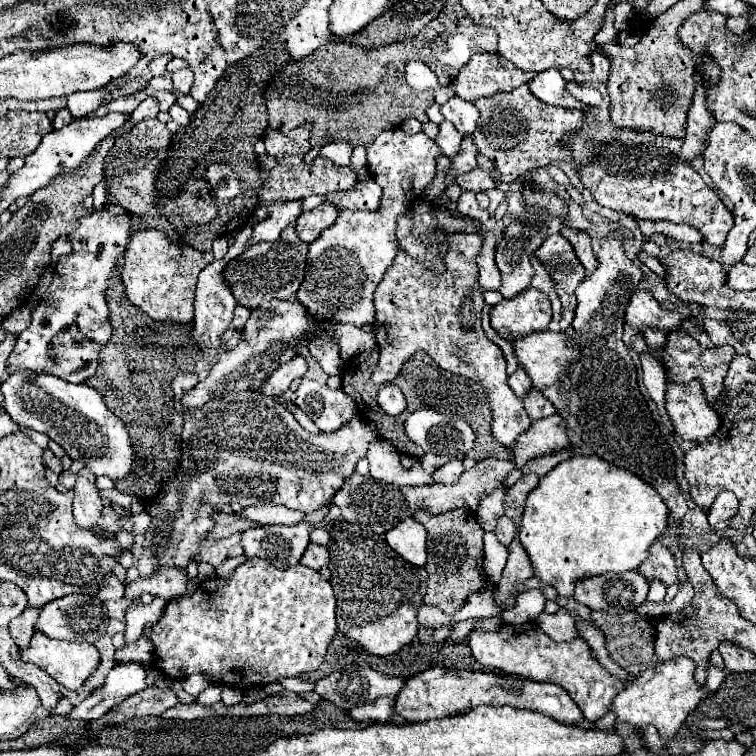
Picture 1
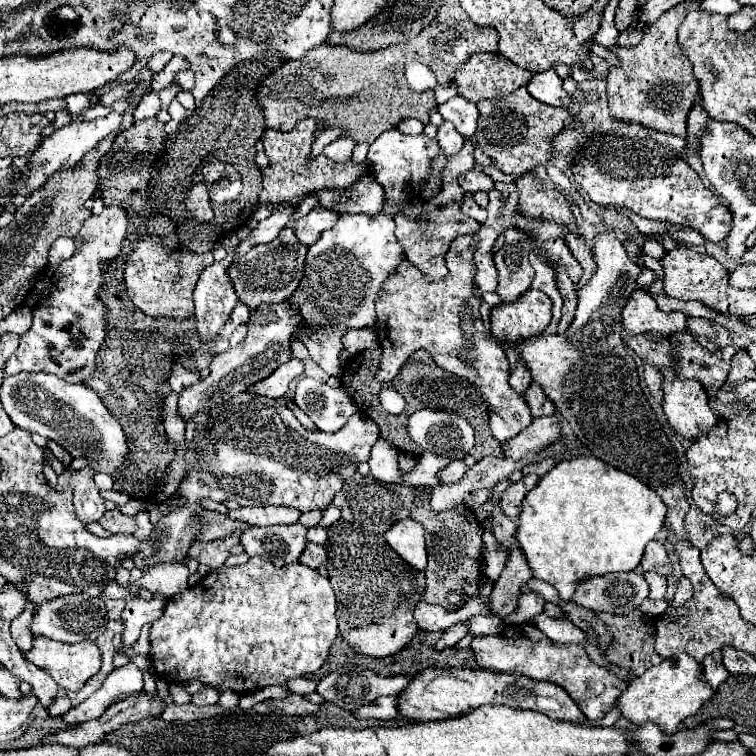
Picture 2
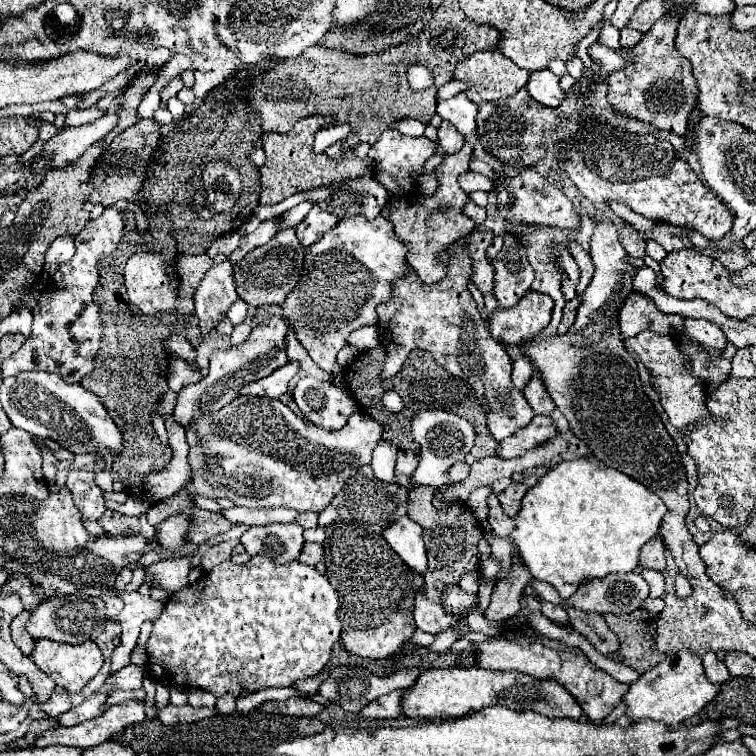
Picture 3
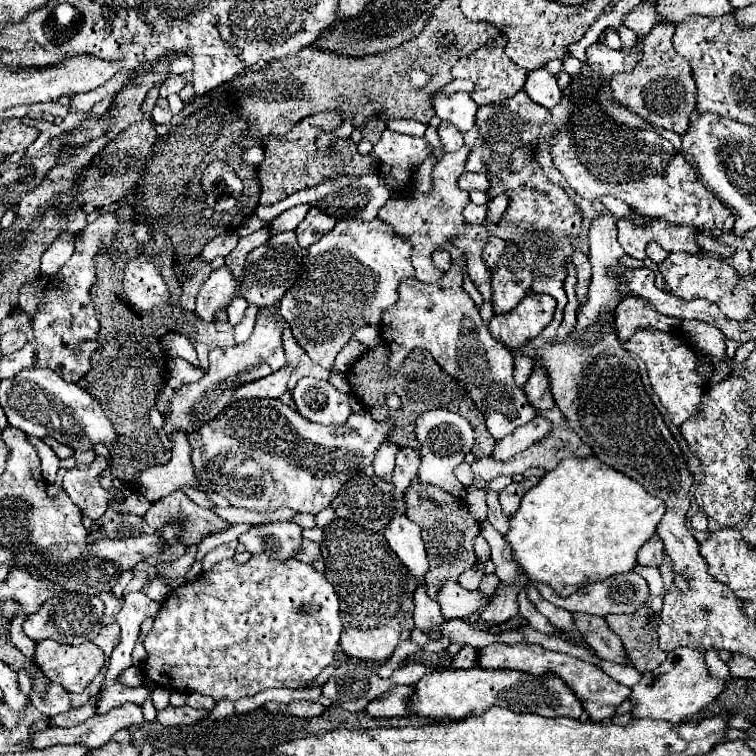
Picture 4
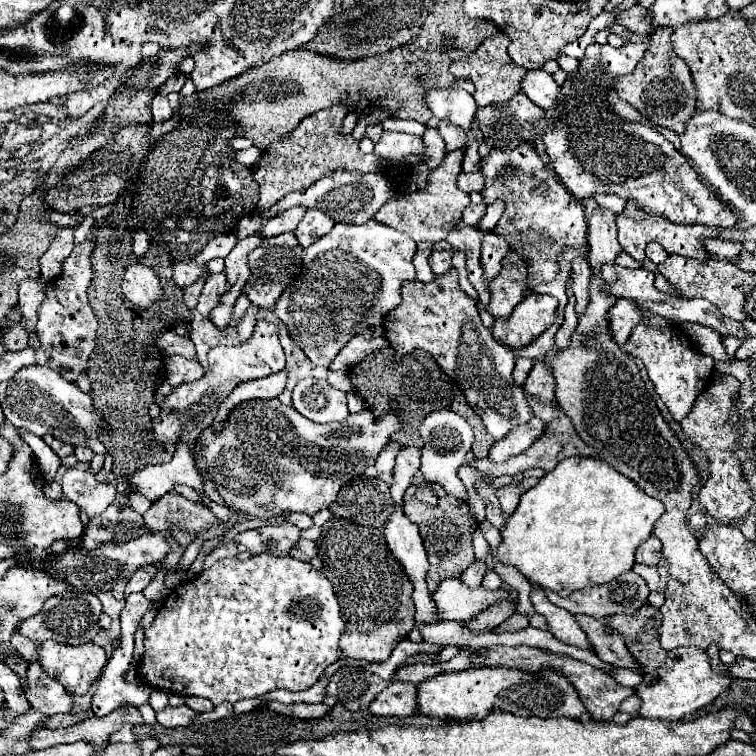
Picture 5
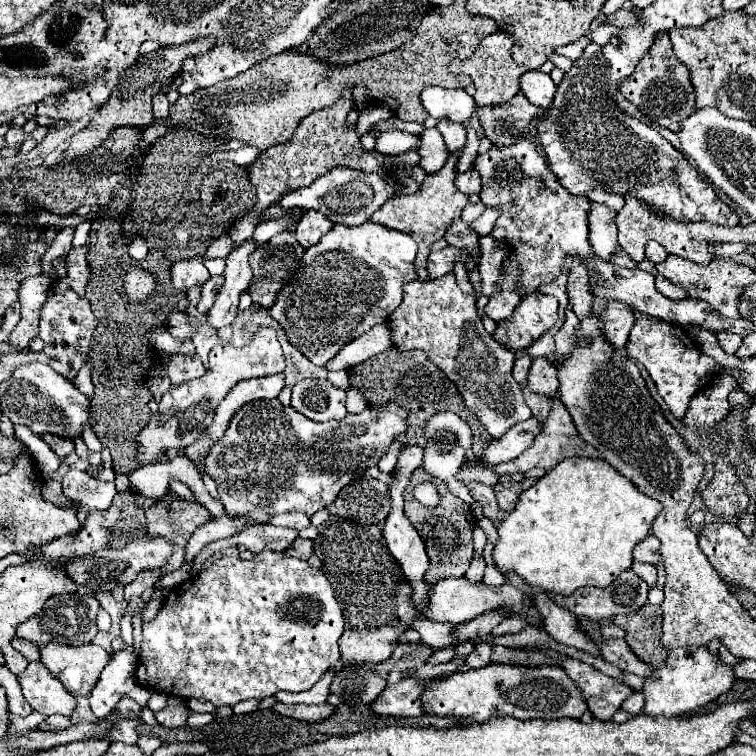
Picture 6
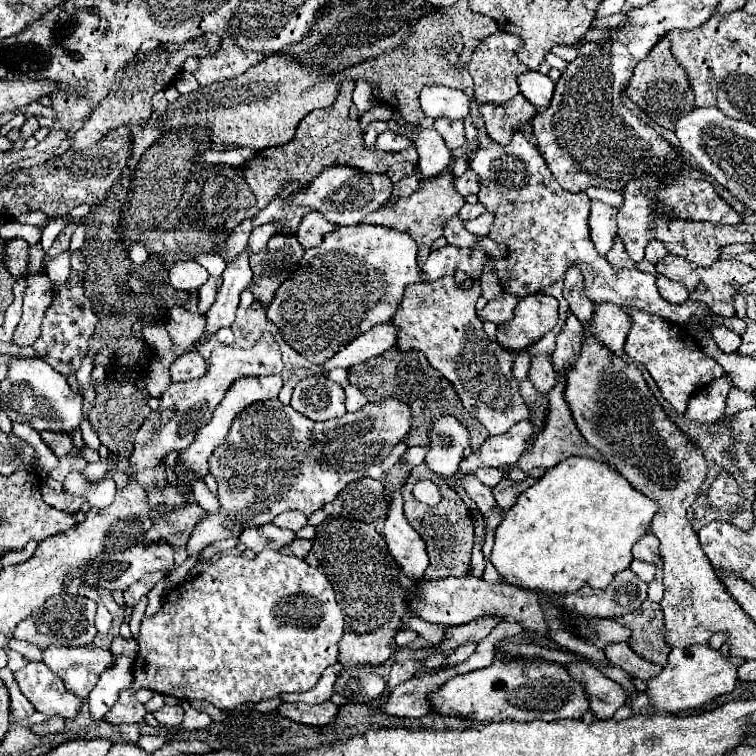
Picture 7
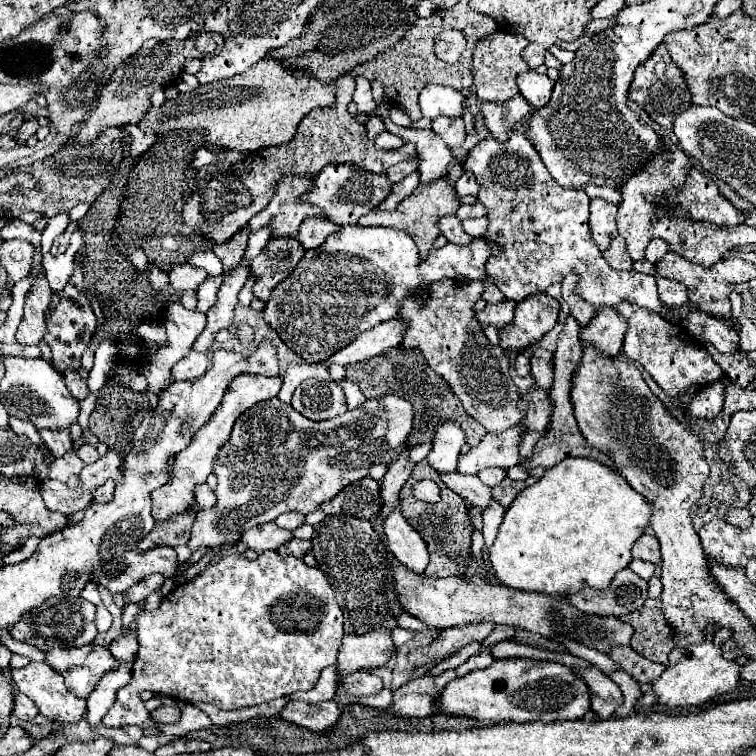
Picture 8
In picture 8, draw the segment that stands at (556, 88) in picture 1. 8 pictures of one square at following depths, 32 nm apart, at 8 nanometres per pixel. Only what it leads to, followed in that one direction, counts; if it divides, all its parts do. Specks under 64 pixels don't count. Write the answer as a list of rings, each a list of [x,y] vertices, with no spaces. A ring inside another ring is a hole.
[[[528,70],[528,72],[520,74],[516,82],[518,82],[520,94],[528,100],[530,106],[542,108],[542,106],[548,104],[554,84],[546,74],[538,74],[534,70]]]

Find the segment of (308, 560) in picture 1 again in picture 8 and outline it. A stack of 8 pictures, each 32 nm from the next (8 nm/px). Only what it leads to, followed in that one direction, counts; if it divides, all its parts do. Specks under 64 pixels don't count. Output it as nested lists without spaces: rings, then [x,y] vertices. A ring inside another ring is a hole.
[[[292,538],[288,544],[280,546],[278,552],[280,552],[280,554],[292,554],[292,556],[296,556],[296,558],[304,558],[306,552],[310,550],[310,546],[312,546],[310,540],[298,540],[298,538]]]

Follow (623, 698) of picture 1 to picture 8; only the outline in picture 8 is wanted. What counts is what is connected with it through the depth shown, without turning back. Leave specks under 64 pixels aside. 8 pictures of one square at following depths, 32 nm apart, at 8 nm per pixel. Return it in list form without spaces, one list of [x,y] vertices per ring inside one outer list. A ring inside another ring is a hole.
[[[710,640],[702,644],[692,644],[686,648],[674,648],[670,652],[670,664],[664,674],[652,682],[652,690],[656,694],[656,704],[662,708],[688,708],[700,706],[714,696],[732,692],[740,680],[740,666],[732,660],[722,658],[720,646],[714,646]]]

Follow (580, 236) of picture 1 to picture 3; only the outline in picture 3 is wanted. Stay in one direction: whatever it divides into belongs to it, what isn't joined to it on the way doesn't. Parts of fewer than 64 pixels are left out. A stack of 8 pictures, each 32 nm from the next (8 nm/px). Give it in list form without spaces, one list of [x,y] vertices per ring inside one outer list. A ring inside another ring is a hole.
[[[570,238],[570,244],[568,246],[570,246],[570,252],[572,252],[576,264],[580,266],[580,282],[576,286],[576,292],[580,294],[588,286],[588,282],[590,282],[590,278],[594,274],[594,264],[592,264],[592,258],[588,256],[588,252],[580,244],[576,244],[574,238]]]

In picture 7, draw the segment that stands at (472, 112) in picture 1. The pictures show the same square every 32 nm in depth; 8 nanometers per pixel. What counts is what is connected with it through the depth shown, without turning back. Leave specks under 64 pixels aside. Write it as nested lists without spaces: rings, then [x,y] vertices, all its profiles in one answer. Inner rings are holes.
[[[426,86],[420,92],[420,104],[430,118],[450,118],[466,120],[470,116],[472,100],[462,90],[452,90],[446,86]]]

